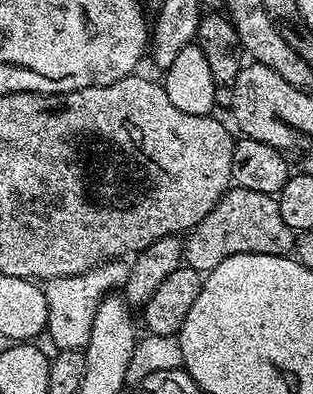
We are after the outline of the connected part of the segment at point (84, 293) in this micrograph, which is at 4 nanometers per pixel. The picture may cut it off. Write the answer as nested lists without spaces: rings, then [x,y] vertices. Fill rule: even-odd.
[[[111,259],[87,273],[58,276],[45,281],[42,288],[47,306],[45,331],[58,350],[82,350],[86,347],[97,306],[111,293],[114,283],[117,285],[128,277],[131,268],[131,263],[125,259]]]

